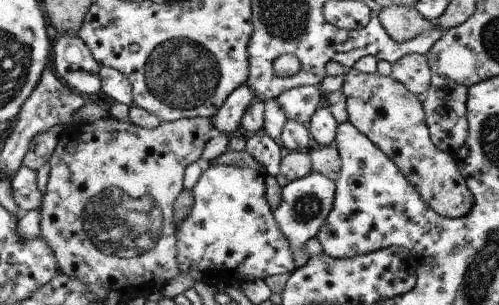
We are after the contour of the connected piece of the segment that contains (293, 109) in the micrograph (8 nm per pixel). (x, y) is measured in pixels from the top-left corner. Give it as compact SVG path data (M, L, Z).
M306 85L281 92L277 96L277 103L287 121L298 121L306 125L316 112L320 97L322 94L317 86Z

